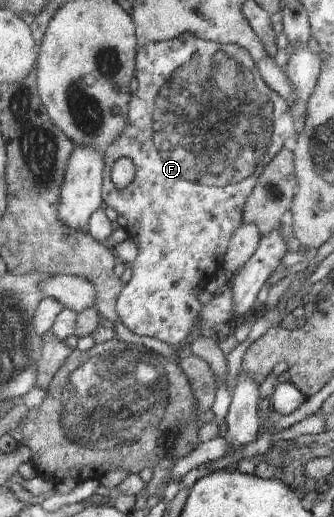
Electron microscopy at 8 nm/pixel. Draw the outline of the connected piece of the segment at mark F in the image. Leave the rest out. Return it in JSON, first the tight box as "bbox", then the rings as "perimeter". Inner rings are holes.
{"bbox":[103,33,296,348],"perimeter":[[[187,33],[160,43],[148,42],[148,44],[138,46],[136,49],[135,76],[138,88],[130,97],[127,125],[124,127],[120,138],[103,150],[103,201],[109,207],[114,208],[118,214],[122,214],[124,218],[127,218],[127,225],[124,228],[129,235],[128,238],[138,248],[136,259],[129,264],[132,268],[132,277],[119,294],[116,301],[116,312],[120,322],[130,332],[138,334],[138,336],[150,336],[150,338],[162,340],[162,342],[177,348],[181,344],[188,343],[193,337],[192,330],[195,328],[198,313],[201,312],[203,305],[198,300],[198,295],[205,291],[206,285],[216,278],[217,272],[222,268],[222,257],[230,246],[234,231],[243,225],[243,208],[250,193],[257,185],[258,177],[261,176],[261,172],[271,159],[284,147],[284,142],[290,136],[294,136],[296,131],[294,130],[293,116],[289,111],[289,104],[262,80],[252,57],[241,46],[232,43],[221,45],[220,43],[202,40]],[[118,158],[130,158],[136,167],[136,174],[132,184],[120,190],[116,190],[112,180],[110,180],[110,168]]]}

